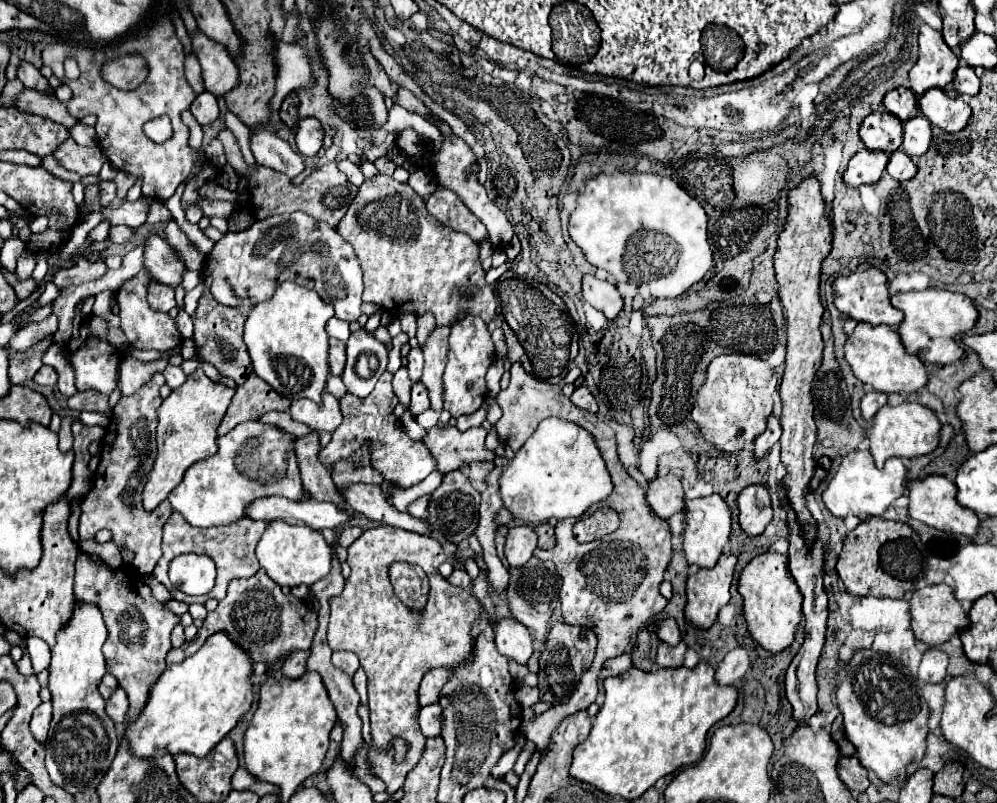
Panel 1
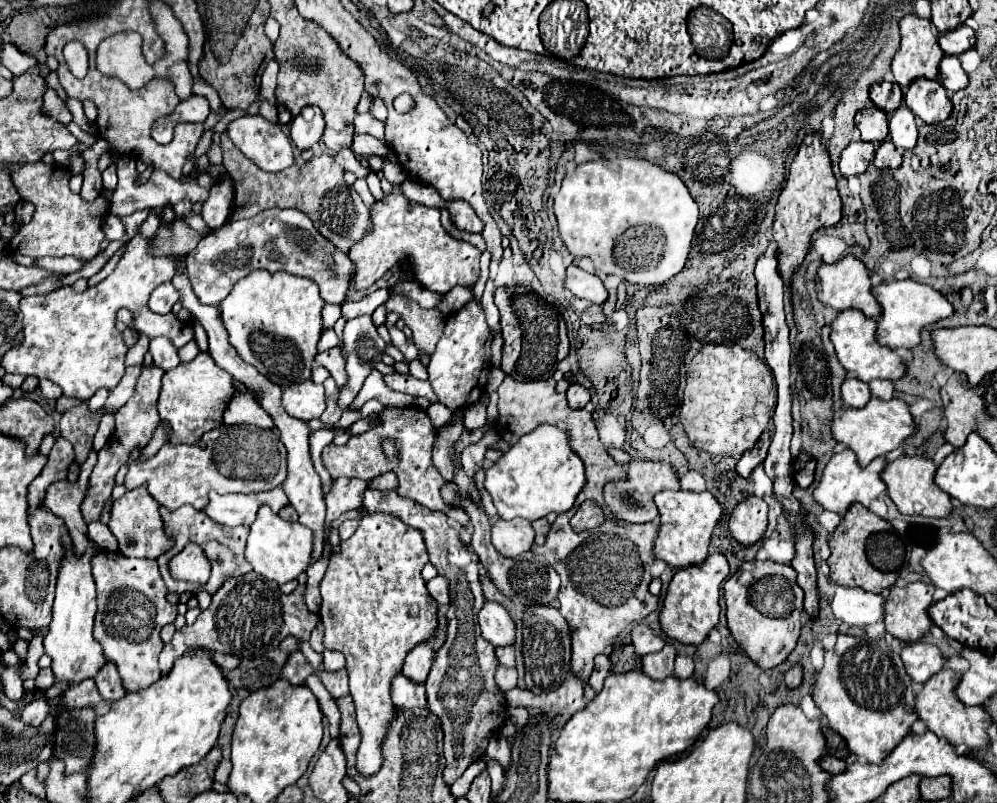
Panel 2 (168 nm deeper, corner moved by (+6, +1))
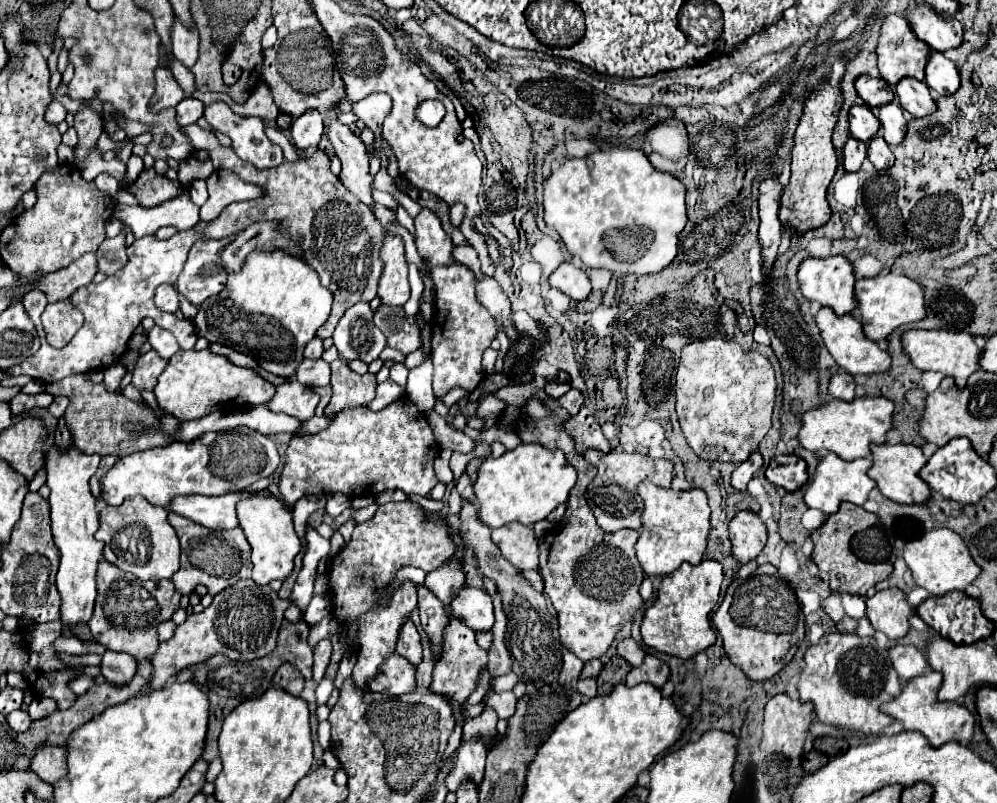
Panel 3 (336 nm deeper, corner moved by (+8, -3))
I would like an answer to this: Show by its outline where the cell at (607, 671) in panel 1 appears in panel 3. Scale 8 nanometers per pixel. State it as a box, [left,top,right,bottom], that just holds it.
[580,660,602,678]

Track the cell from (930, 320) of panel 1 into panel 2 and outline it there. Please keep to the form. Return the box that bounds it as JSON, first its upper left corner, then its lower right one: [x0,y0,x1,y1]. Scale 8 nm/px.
[872,278,954,350]

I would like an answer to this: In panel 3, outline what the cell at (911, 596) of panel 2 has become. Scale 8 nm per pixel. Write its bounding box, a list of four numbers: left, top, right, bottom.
[866,588,914,640]

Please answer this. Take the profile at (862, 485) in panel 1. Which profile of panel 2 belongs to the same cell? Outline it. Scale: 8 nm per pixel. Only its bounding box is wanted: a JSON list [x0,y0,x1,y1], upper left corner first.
[814,450,886,516]

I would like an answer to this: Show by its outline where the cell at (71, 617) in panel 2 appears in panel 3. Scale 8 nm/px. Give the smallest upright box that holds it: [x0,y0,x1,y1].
[46,448,104,636]

